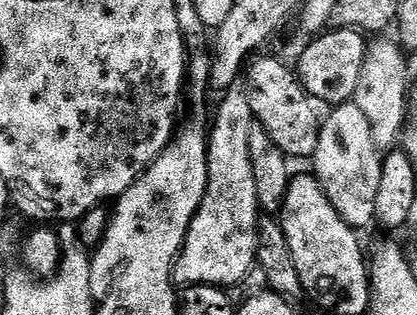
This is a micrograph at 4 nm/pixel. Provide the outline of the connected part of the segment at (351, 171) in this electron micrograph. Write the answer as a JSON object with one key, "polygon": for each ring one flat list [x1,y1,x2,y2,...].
{"polygon":[[354,100,338,103,331,115,322,119,319,143,313,155,313,173,323,186,325,196,350,226,362,228,376,221,377,192,381,192,384,155,375,143,369,116]]}

